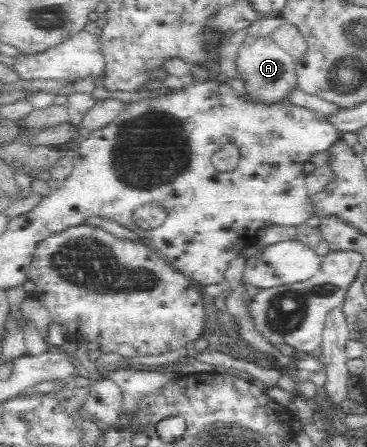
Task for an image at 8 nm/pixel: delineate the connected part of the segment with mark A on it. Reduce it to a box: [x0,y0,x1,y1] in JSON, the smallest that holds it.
[236,36,299,106]

